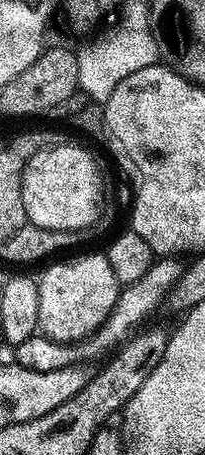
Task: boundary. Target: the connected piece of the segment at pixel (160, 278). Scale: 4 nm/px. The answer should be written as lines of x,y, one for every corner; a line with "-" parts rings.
158,257
151,264
151,268
147,268
145,275
139,280
135,280
132,286
124,287
118,293
115,308
95,333
79,342
56,342
54,338
47,338
40,332
32,334
30,338
23,340
23,344
16,346
16,365
31,368
35,372
55,372
68,366
81,363
89,364
87,362
91,361
92,358
102,357
101,359
104,359
106,356
112,355
114,351
124,346
134,334
138,333
150,321
148,318
164,304
165,297
168,294
170,297
176,291
179,280
185,274
186,267
186,263
180,257

